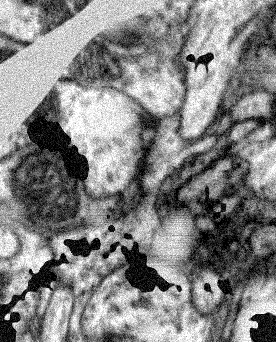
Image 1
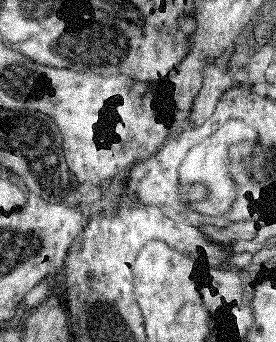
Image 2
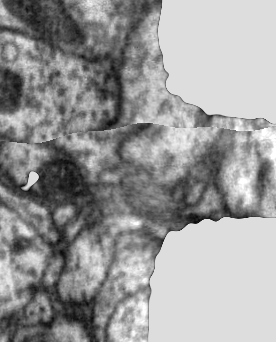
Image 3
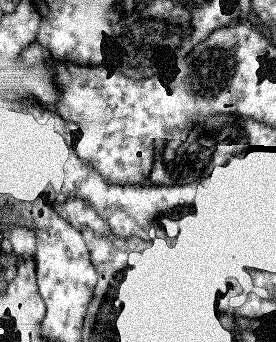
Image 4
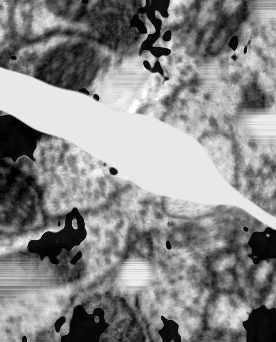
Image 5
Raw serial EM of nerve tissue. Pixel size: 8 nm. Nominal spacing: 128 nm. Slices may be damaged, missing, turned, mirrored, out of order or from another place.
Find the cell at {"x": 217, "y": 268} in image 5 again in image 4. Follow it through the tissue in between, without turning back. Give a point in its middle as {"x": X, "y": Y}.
{"x": 23, "y": 242}

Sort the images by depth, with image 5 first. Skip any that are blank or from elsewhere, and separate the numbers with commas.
5, 4, 2, 1, 3

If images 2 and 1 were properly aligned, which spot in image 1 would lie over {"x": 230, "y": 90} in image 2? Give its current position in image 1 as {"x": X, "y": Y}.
{"x": 247, "y": 106}

